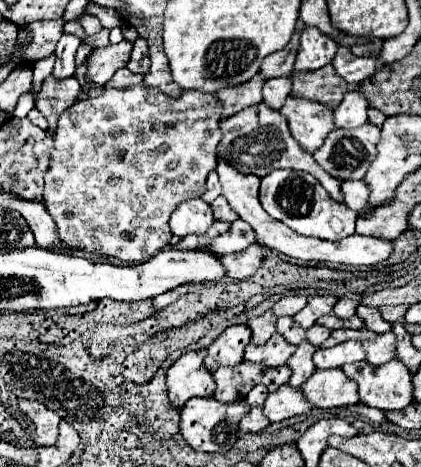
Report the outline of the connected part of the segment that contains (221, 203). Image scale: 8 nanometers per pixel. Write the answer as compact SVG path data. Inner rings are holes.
M219 196L213 204L213 214L215 214L215 220L221 220L221 222L233 222L237 220L237 212L227 204L227 200L223 196Z

